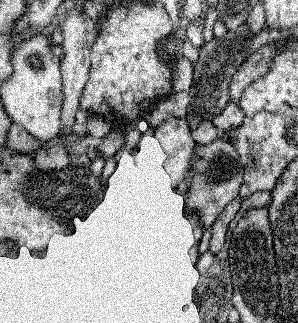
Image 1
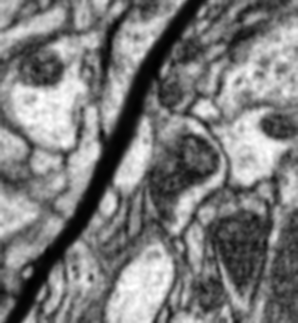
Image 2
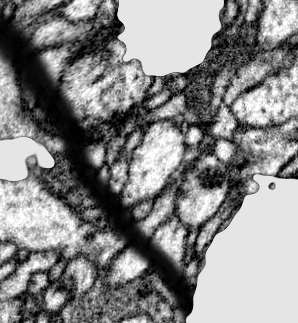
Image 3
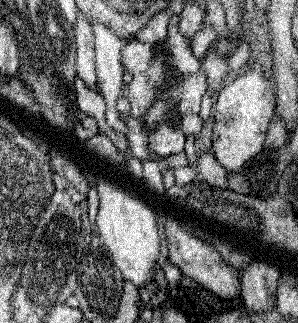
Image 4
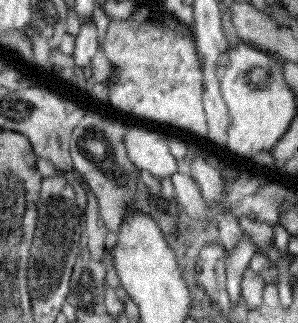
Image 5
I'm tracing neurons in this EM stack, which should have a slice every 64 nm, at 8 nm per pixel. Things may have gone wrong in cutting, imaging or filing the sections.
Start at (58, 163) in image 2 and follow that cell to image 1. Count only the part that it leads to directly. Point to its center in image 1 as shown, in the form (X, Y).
(20, 143)

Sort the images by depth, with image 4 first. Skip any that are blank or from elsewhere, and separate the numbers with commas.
4, 3, 1, 5, 2

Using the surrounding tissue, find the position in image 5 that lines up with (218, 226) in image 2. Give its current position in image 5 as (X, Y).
(78, 213)

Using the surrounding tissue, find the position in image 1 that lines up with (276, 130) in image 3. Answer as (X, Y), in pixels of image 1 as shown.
(287, 122)

